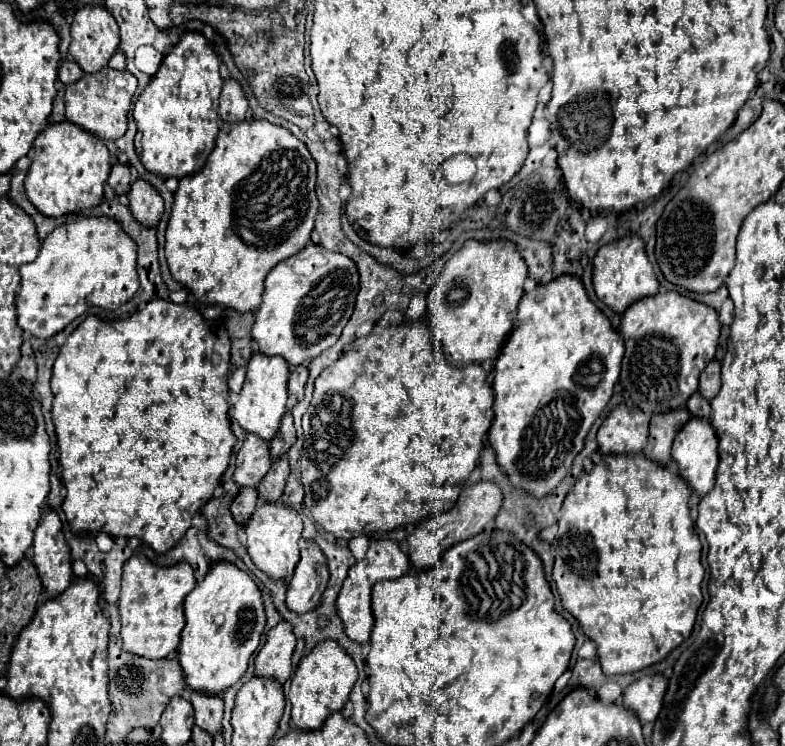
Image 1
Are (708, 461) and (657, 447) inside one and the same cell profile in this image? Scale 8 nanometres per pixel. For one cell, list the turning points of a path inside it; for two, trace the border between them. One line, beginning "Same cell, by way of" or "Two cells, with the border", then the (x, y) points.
Two cells, with the border (673, 459), (671, 452), (674, 439), (676, 438), (678, 431), (680, 431), (680, 429), (687, 423), (687, 420), (691, 419), (691, 416)

